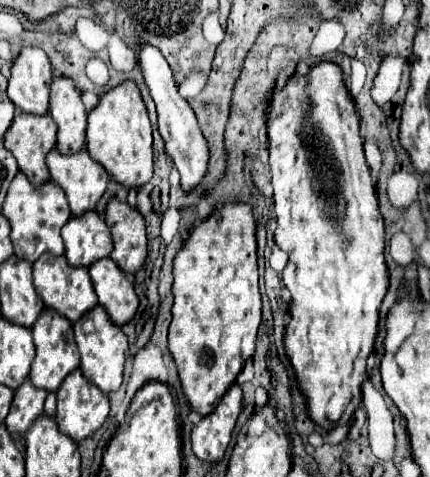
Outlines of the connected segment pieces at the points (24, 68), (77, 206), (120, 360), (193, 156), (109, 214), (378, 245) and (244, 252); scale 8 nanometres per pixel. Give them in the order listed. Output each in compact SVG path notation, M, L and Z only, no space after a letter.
M23 47L9 77L9 99L25 113L41 115L49 105L49 85L53 81L51 63L39 47Z
M87 147L79 149L77 153L69 153L69 155L59 153L59 149L51 149L47 153L47 167L49 167L51 179L63 187L63 191L65 191L65 195L69 199L69 207L71 207L73 215L81 215L81 213L85 213L89 209L95 209L97 201L101 199L101 195L107 189L109 175L105 175L105 169L103 169L101 163L97 163L97 161L93 161L89 157Z
M103 305L93 307L89 311L89 317L93 317L93 321L95 321L95 329L97 329L95 335L83 335L81 321L77 321L73 325L75 341L77 341L77 347L81 353L81 371L103 393L111 393L111 391L117 391L123 381L123 365L127 359L127 335L121 331L121 327L117 327L117 323L109 321L109 313L103 309Z
M143 43L143 45L137 45L137 59L139 59L139 69L145 77L145 83L151 91L151 97L157 105L157 115L159 115L159 133L165 141L165 151L167 155L173 159L179 175L181 175L181 187L185 191L191 191L205 175L207 171L207 159L209 159L209 149L207 149L207 141L199 129L199 123L197 123L197 117L191 109L191 105L179 95L177 91L177 83L173 79L173 73L163 57L163 53L149 45L149 43Z
M111 197L105 209L105 221L115 245L111 259L115 259L123 271L135 273L147 259L143 215L129 203L121 203L117 197Z
M321 61L313 65L305 75L291 77L285 81L281 89L273 89L271 101L267 107L267 129L269 129L269 165L273 173L273 189L275 189L275 213L277 213L277 229L275 229L275 243L289 255L287 267L283 269L283 283L291 293L291 305L289 305L289 315L291 323L287 325L285 331L285 349L291 359L291 365L297 373L299 387L303 395L307 397L309 405L309 415L311 419L325 427L333 429L337 425L349 425L353 421L353 413L361 401L361 383L367 375L367 357L373 351L375 335L377 335L377 323L379 323L379 307L381 301L387 293L389 285L389 275L385 267L385 231L383 231L383 217L379 211L379 201L375 193L375 185L371 181L371 169L365 161L363 155L363 141L359 137L359 117L355 113L355 103L353 97L349 95L345 81L343 81L343 71L339 65Z
M225 203L217 215L209 215L189 231L187 241L173 261L173 321L169 325L169 351L179 369L181 387L201 415L215 409L231 387L245 361L255 353L255 337L261 323L261 295L257 283L257 241L253 207Z

